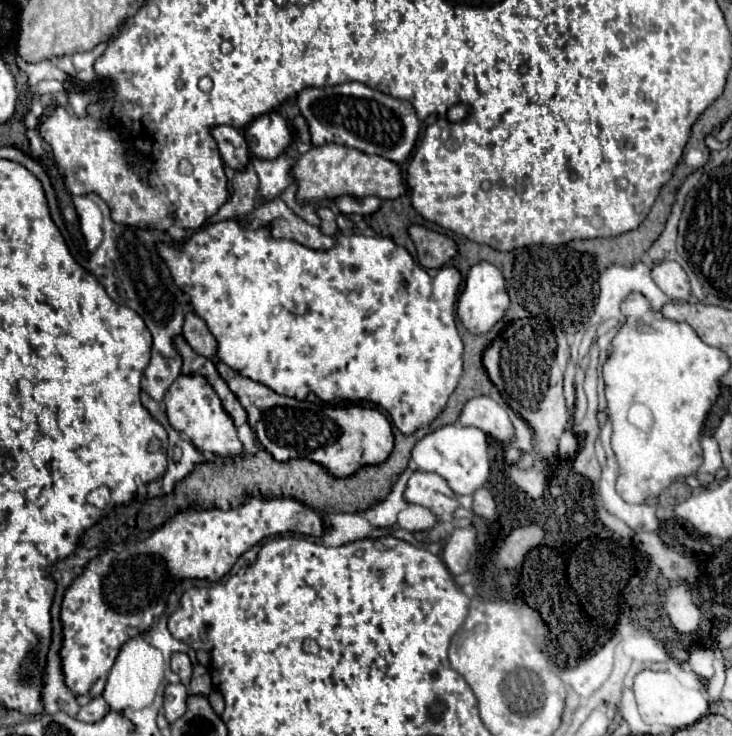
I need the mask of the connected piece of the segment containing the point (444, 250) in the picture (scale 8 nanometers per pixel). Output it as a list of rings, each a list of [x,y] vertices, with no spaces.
[[[410,224],[408,234],[416,246],[418,262],[424,268],[442,268],[458,254],[458,244],[446,234],[434,232],[418,224]]]

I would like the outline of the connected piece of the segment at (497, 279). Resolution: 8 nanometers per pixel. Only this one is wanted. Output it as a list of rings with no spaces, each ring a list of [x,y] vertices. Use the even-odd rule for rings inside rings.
[[[478,262],[470,268],[468,272],[468,278],[466,278],[466,284],[464,284],[464,290],[458,298],[458,318],[462,322],[462,326],[470,332],[470,334],[486,334],[492,330],[492,326],[506,314],[510,306],[510,296],[508,296],[508,290],[506,290],[506,280],[502,276],[502,272],[494,266],[494,264],[488,264],[488,262]]]

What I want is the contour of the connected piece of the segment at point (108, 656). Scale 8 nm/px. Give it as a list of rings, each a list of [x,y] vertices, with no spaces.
[[[244,496],[244,502],[230,510],[188,508],[188,512],[176,512],[146,538],[126,544],[118,552],[106,548],[92,558],[64,592],[60,608],[62,646],[58,656],[68,690],[88,698],[100,696],[118,650],[124,642],[152,628],[154,620],[164,612],[166,596],[176,582],[188,578],[216,582],[262,538],[286,532],[324,536],[328,532],[324,512],[294,498]]]

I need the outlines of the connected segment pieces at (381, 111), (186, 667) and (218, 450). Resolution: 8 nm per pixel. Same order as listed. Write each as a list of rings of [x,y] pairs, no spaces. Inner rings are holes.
[[[346,82],[328,88],[310,86],[298,92],[292,102],[298,106],[300,114],[310,126],[312,146],[336,142],[342,146],[358,148],[366,154],[380,154],[402,164],[410,156],[418,138],[420,122],[412,104],[406,106],[404,100],[372,90],[360,82]]]
[[[176,652],[176,654],[172,656],[170,666],[172,666],[172,670],[174,670],[174,672],[180,676],[182,684],[186,686],[186,684],[190,682],[190,676],[192,676],[192,664],[190,664],[190,658],[188,658],[186,654]]]
[[[180,374],[174,384],[168,388],[164,396],[166,414],[174,430],[186,434],[192,444],[202,452],[212,452],[216,456],[238,456],[242,452],[242,442],[238,440],[238,430],[234,420],[224,410],[224,404],[220,404],[220,398],[216,392],[212,392],[212,386],[204,376],[184,376]]]

